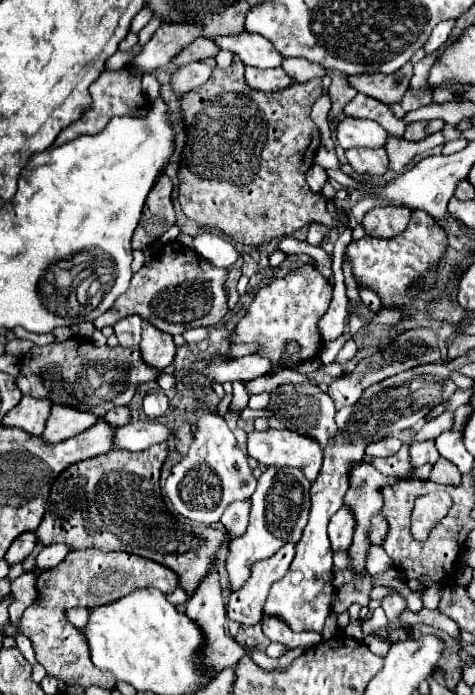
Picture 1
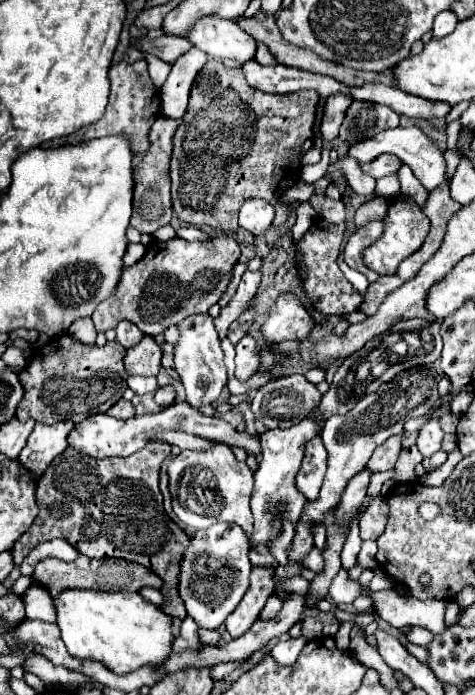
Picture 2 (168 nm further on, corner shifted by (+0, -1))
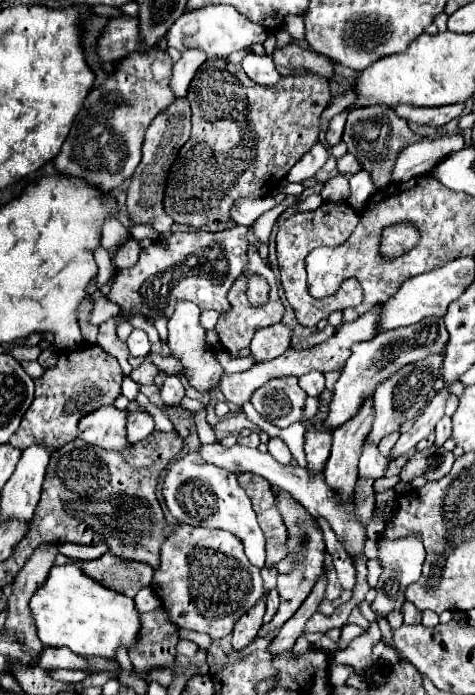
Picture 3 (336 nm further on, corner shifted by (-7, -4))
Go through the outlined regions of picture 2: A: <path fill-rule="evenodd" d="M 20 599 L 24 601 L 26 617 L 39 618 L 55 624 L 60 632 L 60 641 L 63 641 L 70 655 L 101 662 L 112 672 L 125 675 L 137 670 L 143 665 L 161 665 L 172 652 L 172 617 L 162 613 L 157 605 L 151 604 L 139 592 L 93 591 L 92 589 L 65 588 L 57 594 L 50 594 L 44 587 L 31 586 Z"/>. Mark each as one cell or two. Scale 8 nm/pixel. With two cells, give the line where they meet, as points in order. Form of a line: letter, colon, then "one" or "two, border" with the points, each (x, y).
A: two, border (50, 594), (50, 601), (55, 611), (54, 623)

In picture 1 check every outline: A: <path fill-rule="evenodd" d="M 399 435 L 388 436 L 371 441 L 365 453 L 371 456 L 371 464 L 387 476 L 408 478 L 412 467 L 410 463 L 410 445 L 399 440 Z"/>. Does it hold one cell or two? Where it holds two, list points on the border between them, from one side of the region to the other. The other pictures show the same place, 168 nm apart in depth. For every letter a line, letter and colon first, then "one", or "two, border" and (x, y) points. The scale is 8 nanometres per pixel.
A: two, border (405, 444), (393, 455), (372, 457)

